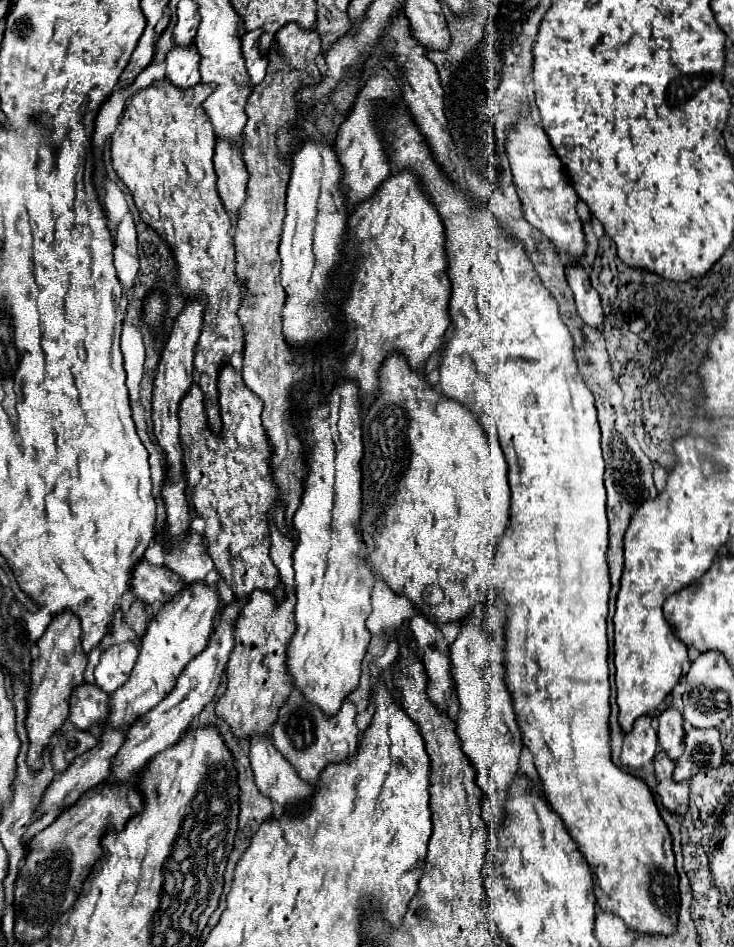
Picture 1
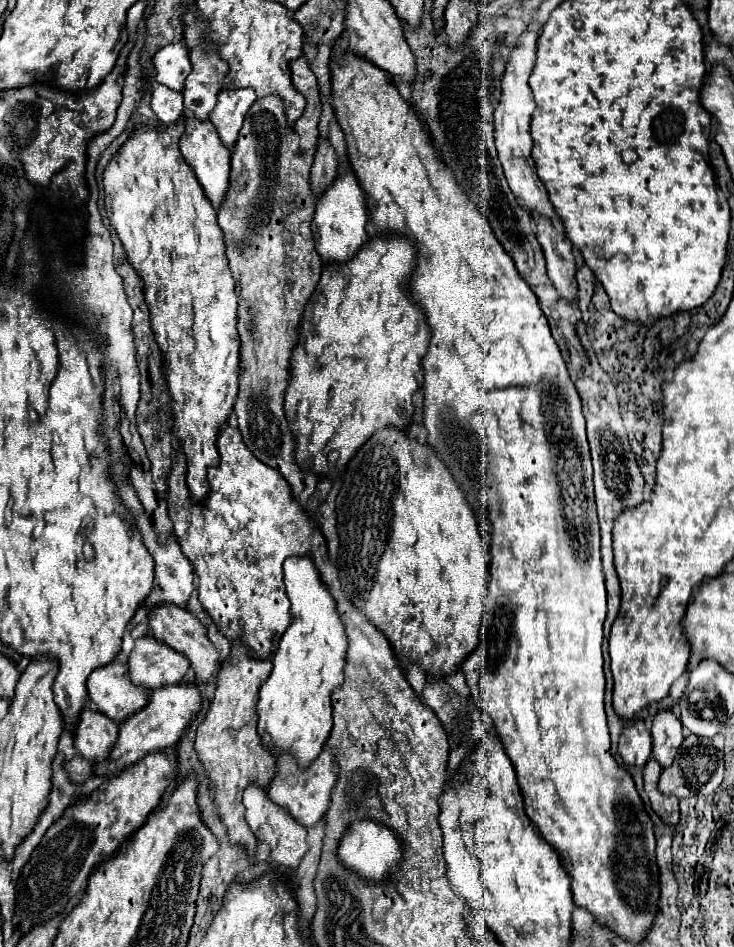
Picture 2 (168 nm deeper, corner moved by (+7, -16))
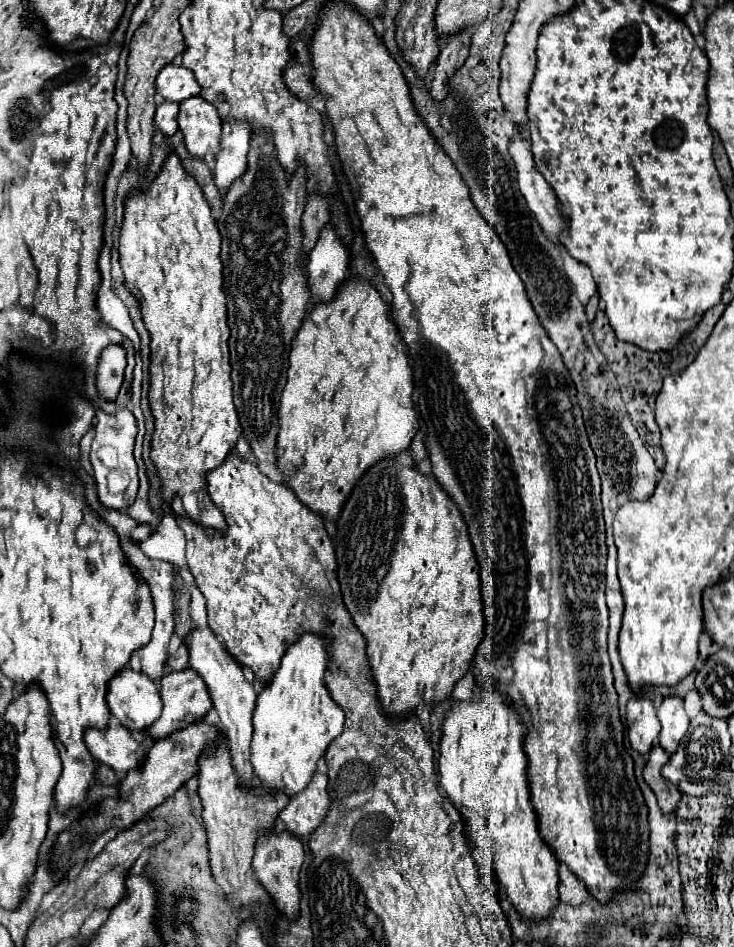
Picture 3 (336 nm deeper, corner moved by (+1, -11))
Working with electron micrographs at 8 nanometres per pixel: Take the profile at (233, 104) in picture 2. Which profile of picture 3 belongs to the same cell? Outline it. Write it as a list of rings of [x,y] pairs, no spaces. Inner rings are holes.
[[[226,121],[222,123],[220,151],[216,155],[216,167],[212,171],[218,191],[228,191],[232,183],[246,171],[246,153],[250,141],[250,127],[246,123]]]

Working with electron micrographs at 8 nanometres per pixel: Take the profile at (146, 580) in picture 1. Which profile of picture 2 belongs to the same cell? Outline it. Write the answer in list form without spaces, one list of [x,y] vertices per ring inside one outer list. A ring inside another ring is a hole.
[[[158,604],[158,606],[148,608],[148,624],[150,624],[152,634],[158,640],[164,640],[174,650],[184,652],[184,656],[192,662],[192,668],[194,668],[198,680],[208,684],[214,678],[214,672],[220,664],[220,656],[218,656],[214,644],[208,640],[206,628],[200,624],[200,620],[192,612],[188,612],[186,608],[176,608],[174,604]]]

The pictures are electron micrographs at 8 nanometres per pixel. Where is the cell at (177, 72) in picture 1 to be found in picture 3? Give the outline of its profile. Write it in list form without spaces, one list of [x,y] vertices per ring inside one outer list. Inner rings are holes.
[[[160,103],[154,115],[154,123],[164,137],[172,137],[178,131],[178,103]]]

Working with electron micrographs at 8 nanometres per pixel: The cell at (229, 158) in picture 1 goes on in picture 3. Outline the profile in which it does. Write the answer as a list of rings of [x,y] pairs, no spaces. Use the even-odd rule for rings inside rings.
[[[198,95],[182,101],[178,111],[178,125],[192,157],[202,159],[204,155],[218,153],[222,123],[214,105]]]

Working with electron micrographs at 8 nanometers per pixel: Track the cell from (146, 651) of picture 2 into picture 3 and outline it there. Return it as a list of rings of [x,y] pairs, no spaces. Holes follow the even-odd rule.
[[[182,643],[180,647],[178,647],[178,651],[166,661],[166,671],[182,671],[182,669],[186,669],[188,667],[188,649],[186,649],[186,645]]]

